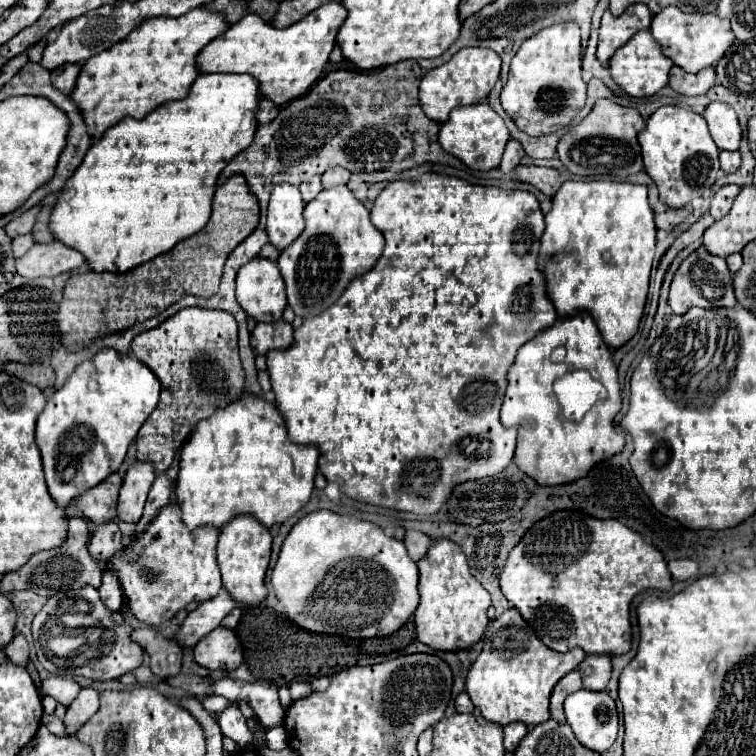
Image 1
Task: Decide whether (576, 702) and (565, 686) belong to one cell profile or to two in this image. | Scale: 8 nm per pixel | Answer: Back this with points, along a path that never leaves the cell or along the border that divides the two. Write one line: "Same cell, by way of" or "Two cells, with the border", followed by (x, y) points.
Two cells, with the border (566, 722), (566, 717), (564, 714), (565, 699), (571, 693), (579, 691), (579, 689), (582, 688)

